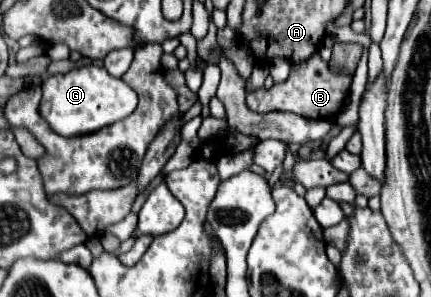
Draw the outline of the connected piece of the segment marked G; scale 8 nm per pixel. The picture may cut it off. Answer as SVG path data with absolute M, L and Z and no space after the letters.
M87 65L71 69L65 75L53 75L43 81L43 99L39 113L49 127L63 135L87 135L111 123L129 117L137 107L137 93L125 85L123 79L111 77L101 65Z

